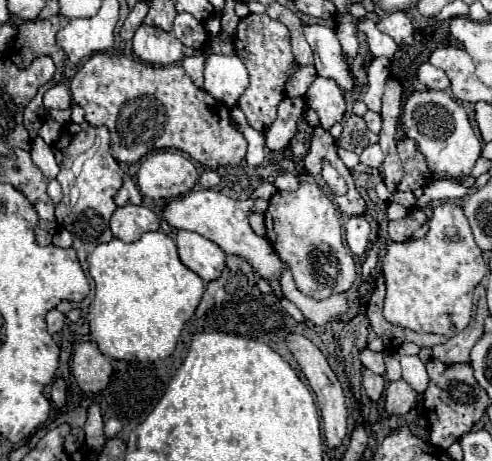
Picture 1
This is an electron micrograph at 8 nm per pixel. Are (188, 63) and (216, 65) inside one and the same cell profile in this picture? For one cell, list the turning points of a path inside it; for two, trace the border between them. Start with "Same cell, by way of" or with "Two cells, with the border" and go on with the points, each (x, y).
Two cells, with the border (202, 51), (207, 55), (207, 61), (204, 69), (203, 88)

